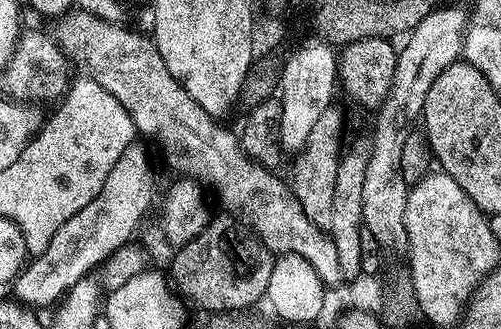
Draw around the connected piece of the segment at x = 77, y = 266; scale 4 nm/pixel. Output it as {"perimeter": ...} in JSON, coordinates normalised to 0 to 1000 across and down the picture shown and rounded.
{"perimeter":[[[267,432],[228,498],[228,517],[212,529],[212,553],[204,553],[204,578],[196,578],[188,614],[164,626],[148,663],[132,663],[132,675],[124,675],[124,687],[116,687],[100,723],[100,748],[78,769],[70,781],[72,793],[66,787],[32,842],[32,900],[56,930],[110,927],[136,878],[182,830],[176,827],[182,815],[184,824],[198,818],[210,781],[228,772],[228,760],[269,720],[263,714],[269,711],[279,666],[293,650],[309,584],[311,547],[303,538],[295,462],[279,432]]]}

